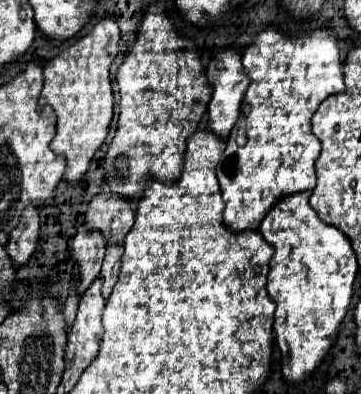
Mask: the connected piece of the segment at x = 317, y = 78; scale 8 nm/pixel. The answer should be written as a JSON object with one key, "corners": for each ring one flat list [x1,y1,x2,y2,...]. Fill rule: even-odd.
{"corners":[[269,25,255,35,251,45,245,47,243,69,253,83,245,91,241,117,229,133,227,147,217,165,217,179,225,201,223,223,231,231,235,229,235,233,257,229,261,219,281,197,315,187,315,161,321,153,321,143,311,133,311,117,325,97,345,89,343,63,339,59,339,37,331,27,317,27,309,35,283,35,277,27],[239,127,245,127,245,145,237,145,235,141]]}

